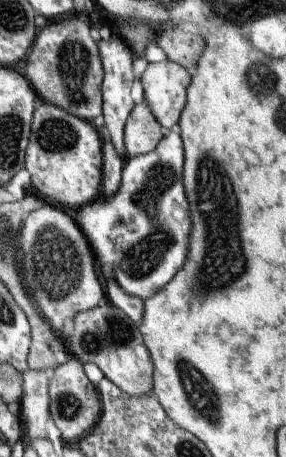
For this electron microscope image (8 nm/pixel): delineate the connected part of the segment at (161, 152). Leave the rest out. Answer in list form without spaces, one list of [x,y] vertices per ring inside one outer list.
[[[171,130],[168,135],[164,135],[161,138],[161,141],[159,141],[153,151],[146,154],[137,154],[127,157],[127,160],[125,160],[122,165],[121,179],[114,194],[111,194],[110,196],[103,196],[99,193],[99,197],[97,199],[94,199],[91,203],[86,203],[75,210],[77,212],[75,221],[84,233],[86,240],[90,243],[90,248],[94,253],[95,259],[97,259],[98,269],[102,274],[101,277],[104,278],[104,282],[107,281],[106,278],[113,278],[130,296],[135,296],[145,301],[152,295],[155,295],[159,290],[162,290],[163,287],[165,287],[171,279],[175,277],[175,274],[181,269],[181,267],[183,267],[183,264],[187,259],[187,249],[189,249],[187,239],[190,239],[189,233],[191,233],[192,221],[187,194],[184,191],[183,173],[184,143],[182,142],[180,134]]]

